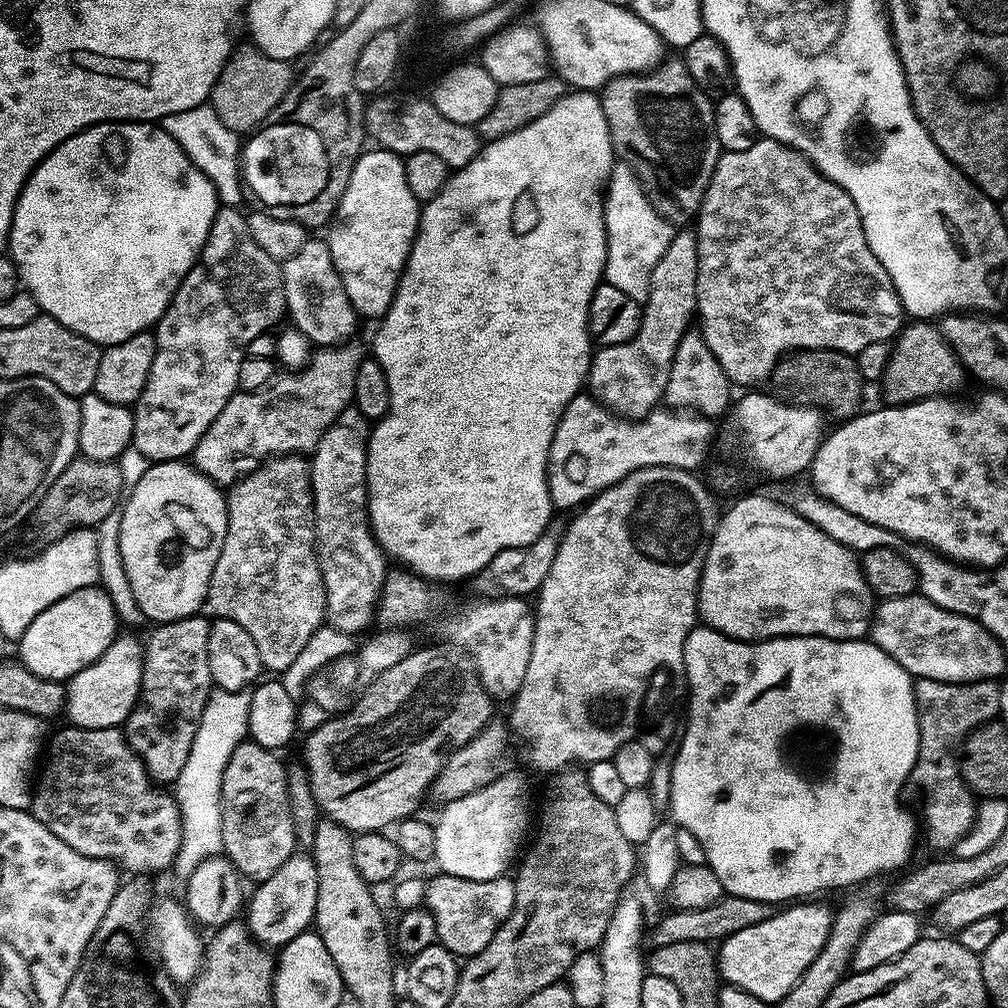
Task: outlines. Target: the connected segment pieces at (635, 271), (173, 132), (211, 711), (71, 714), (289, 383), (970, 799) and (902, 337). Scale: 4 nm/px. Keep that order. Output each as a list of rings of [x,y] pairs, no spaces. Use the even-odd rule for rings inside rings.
[[[621,160],[611,170],[605,193],[604,225],[607,228],[605,281],[642,304],[649,296],[650,274],[676,232],[673,225],[654,210],[632,165]]]
[[[205,102],[190,110],[164,117],[162,126],[178,146],[206,174],[206,178],[216,187],[219,203],[224,206],[236,206],[244,200],[244,185],[240,179],[240,150],[242,140],[235,132],[223,125],[221,118],[213,110],[211,103]]]
[[[213,690],[202,710],[200,725],[190,746],[190,758],[186,758],[186,766],[182,766],[182,774],[174,782],[174,795],[182,822],[182,842],[175,858],[174,871],[181,878],[194,874],[195,868],[208,857],[221,855],[224,846],[220,809],[222,774],[230,762],[230,754],[234,754],[236,747],[244,743],[248,736],[251,697],[252,693],[248,690]]]
[[[117,635],[102,658],[67,681],[67,723],[78,728],[120,728],[140,699],[143,665],[144,644],[132,636]]]
[[[345,342],[339,346],[320,346],[299,370],[288,370],[277,375],[263,392],[236,391],[222,406],[222,414],[210,422],[206,434],[202,434],[196,443],[196,449],[191,452],[190,460],[203,476],[216,481],[220,486],[231,486],[236,481],[248,476],[253,470],[261,467],[262,459],[293,454],[310,454],[318,446],[322,434],[330,430],[334,418],[342,414],[354,401],[354,382],[358,382],[358,366],[366,358],[366,348],[360,344]]]
[[[942,680],[915,681],[916,689],[916,713],[918,714],[918,758],[912,767],[912,773],[907,778],[907,783],[912,784],[914,791],[920,795],[919,819],[922,821],[922,840],[933,848],[933,853],[944,854],[955,849],[976,817],[978,797],[972,788],[962,778],[960,773],[960,757],[964,747],[965,738],[979,728],[987,724],[1000,710],[1000,684],[996,680],[974,680],[969,684],[951,684]]]
[[[908,322],[901,327],[894,343],[891,345],[892,357],[888,360],[888,365],[884,368],[884,396],[889,405],[912,404],[916,400],[924,400],[927,396],[943,396],[955,393],[955,388],[960,388],[964,384],[966,369],[961,364],[956,352],[940,331],[939,327],[932,322]]]

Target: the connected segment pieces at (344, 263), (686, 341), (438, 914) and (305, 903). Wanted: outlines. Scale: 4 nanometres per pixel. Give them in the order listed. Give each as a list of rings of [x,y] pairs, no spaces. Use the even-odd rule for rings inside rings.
[[[379,146],[369,147],[360,153],[340,205],[336,207],[335,217],[327,229],[329,232],[326,232],[330,258],[334,258],[334,266],[340,271],[342,286],[346,286],[346,298],[350,298],[357,317],[369,316],[376,322],[388,313],[420,225],[421,211],[421,201],[416,200],[414,194],[410,194],[410,186],[406,186],[406,170],[401,157]]]
[[[700,330],[685,332],[682,342],[678,342],[678,350],[674,350],[670,374],[664,387],[664,400],[673,409],[691,410],[699,412],[701,416],[717,418],[722,412],[729,411],[730,401],[733,399],[732,391],[733,385],[722,370],[718,358],[704,341],[703,333]]]
[[[437,875],[432,881],[427,881],[424,889],[424,904],[434,918],[437,941],[458,958],[476,956],[486,950],[486,946],[490,946],[502,922],[506,922],[512,913],[516,881],[507,875],[490,881],[470,881],[469,878]]]
[[[292,855],[278,866],[278,870],[274,870],[274,874],[270,874],[270,878],[259,881],[255,888],[252,901],[246,904],[246,927],[256,943],[276,950],[289,944],[298,934],[309,931],[318,906],[318,870],[311,855]]]

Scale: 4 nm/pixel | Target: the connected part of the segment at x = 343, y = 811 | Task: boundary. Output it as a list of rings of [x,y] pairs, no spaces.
[[[443,642],[444,644],[432,644],[429,648],[417,647],[408,656],[402,658],[386,670],[377,675],[372,681],[373,684],[364,693],[355,697],[354,703],[347,710],[325,719],[316,729],[309,731],[304,744],[304,757],[302,763],[308,770],[310,786],[314,790],[314,798],[321,813],[327,819],[333,820],[335,824],[342,825],[346,831],[359,834],[361,832],[378,832],[391,829],[400,820],[407,820],[413,815],[412,812],[420,804],[420,799],[429,795],[432,783],[436,781],[436,775],[444,768],[445,762],[452,753],[458,751],[462,746],[466,746],[478,733],[493,719],[492,704],[493,697],[488,695],[487,690],[482,686],[476,669],[476,661],[469,654],[468,649],[460,647],[459,644]]]

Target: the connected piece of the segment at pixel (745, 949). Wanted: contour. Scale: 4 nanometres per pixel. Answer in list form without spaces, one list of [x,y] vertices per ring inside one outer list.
[[[792,902],[781,907],[772,918],[748,926],[744,930],[723,939],[718,948],[718,971],[724,984],[733,984],[735,988],[746,990],[746,994],[754,994],[754,998],[763,1000],[765,1005],[775,1006],[782,997],[802,978],[806,966],[818,958],[818,950],[826,942],[830,934],[830,926],[834,915],[833,909],[816,902]]]

